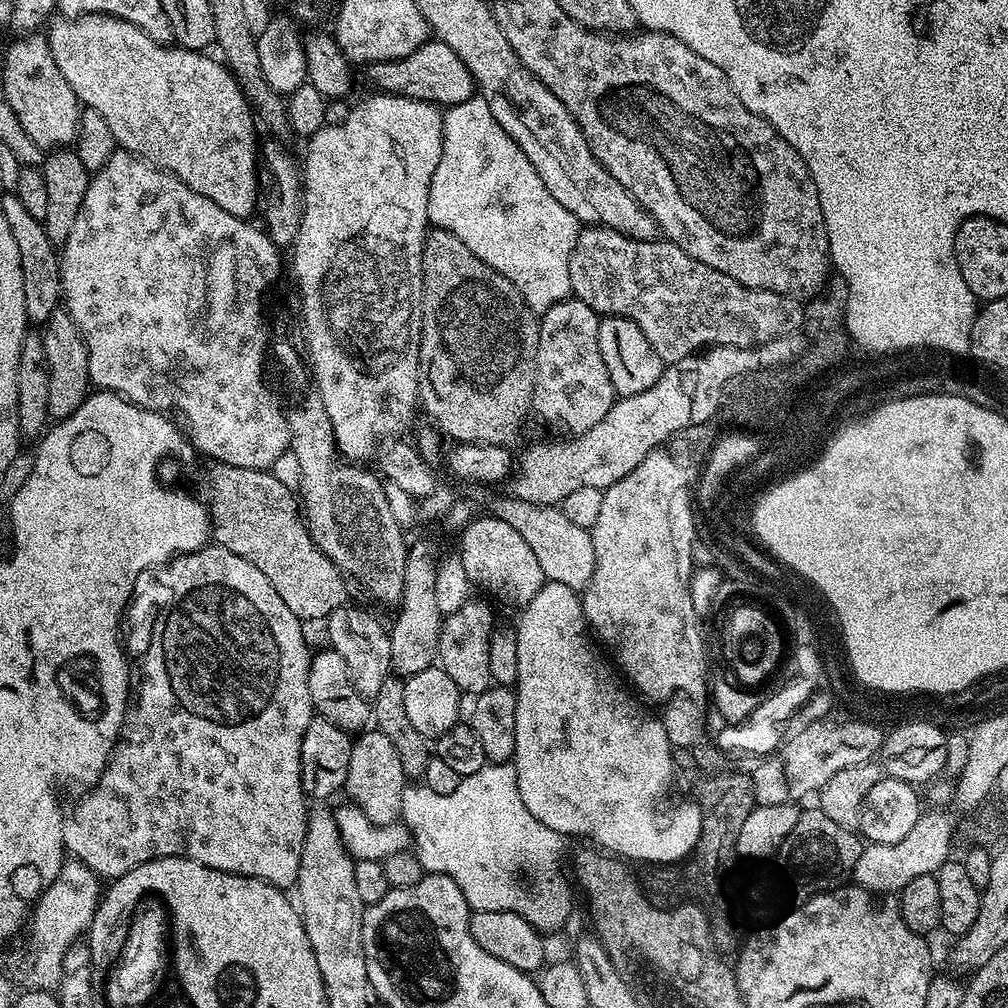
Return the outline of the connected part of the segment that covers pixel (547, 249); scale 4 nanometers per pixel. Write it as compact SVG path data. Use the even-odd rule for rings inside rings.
M473 94L472 97L461 104L451 105L443 113L443 117L442 156L438 158L438 166L430 178L430 194L428 195L429 225L454 234L454 238L462 241L473 254L478 254L478 258L482 258L482 262L486 262L486 266L490 266L494 270L498 270L498 274L510 278L510 282L514 282L518 294L522 294L526 306L530 306L532 312L542 314L546 310L550 310L550 306L569 299L572 296L572 287L570 286L570 254L574 250L574 242L578 238L582 227L580 221L577 220L574 214L570 214L570 210L566 210L566 206L562 206L562 202L554 199L554 194L550 190L546 190L546 186L542 182L542 178L538 178L530 158L526 158L526 154L522 154L522 150L508 137L506 130L502 130L502 126L498 126L494 114L490 114L490 106L486 106L486 102L479 94Z

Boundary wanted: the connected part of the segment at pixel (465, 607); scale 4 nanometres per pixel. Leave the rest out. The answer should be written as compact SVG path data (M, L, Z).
M469 598L454 614L443 617L440 625L440 655L439 667L454 678L454 686L460 688L461 693L475 698L481 696L485 690L493 687L494 681L490 674L490 638L492 637L492 608L484 600Z

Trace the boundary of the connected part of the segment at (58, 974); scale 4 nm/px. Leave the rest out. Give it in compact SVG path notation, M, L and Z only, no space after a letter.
M65 859L58 870L58 878L50 882L30 913L32 941L28 944L28 957L24 960L24 985L28 990L50 992L59 986L62 978L62 960L72 944L87 933L88 923L94 918L94 910L102 895L102 880L81 860Z

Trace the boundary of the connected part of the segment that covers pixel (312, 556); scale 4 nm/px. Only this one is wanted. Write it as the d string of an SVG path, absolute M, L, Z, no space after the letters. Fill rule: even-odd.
M219 462L211 463L208 467L210 468L202 478L202 500L208 509L210 534L215 543L239 557L246 558L248 562L253 562L254 566L262 570L262 574L270 578L270 586L278 590L282 602L290 606L292 613L301 622L327 621L331 612L349 603L349 577L326 554L322 554L320 547L313 542L307 523L302 519L302 508L293 489L283 485L267 469L234 467Z

